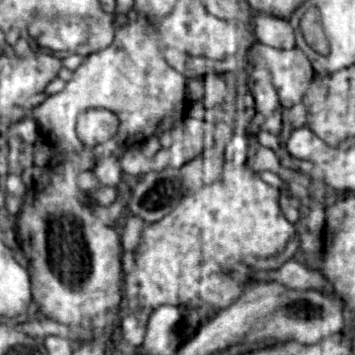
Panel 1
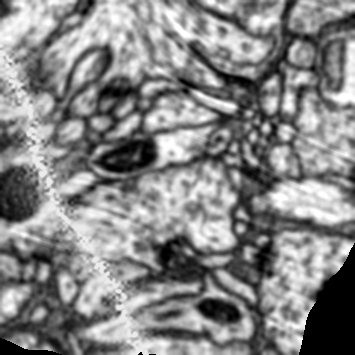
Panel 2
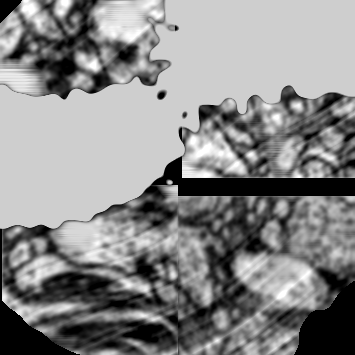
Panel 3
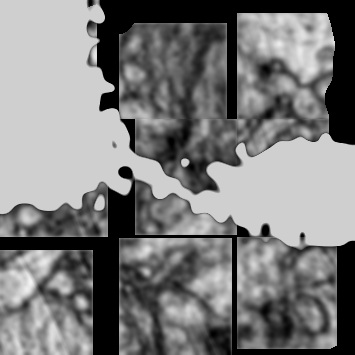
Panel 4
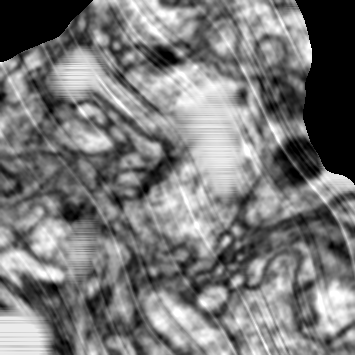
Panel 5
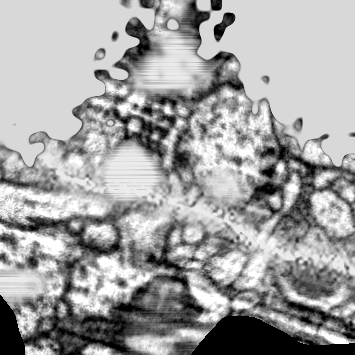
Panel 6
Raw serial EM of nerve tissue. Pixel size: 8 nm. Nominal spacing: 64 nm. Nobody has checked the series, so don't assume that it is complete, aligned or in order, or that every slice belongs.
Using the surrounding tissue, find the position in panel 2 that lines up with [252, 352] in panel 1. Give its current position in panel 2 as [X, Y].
[152, 331]

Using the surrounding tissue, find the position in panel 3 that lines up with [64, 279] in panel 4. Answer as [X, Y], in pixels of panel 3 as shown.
[263, 231]

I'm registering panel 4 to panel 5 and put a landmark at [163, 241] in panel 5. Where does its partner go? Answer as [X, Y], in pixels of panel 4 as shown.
[159, 208]

